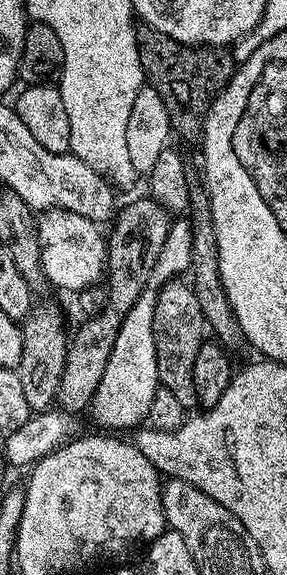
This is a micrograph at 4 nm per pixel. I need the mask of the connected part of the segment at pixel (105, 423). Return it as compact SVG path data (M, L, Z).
M126 319L120 325L114 347L110 351L110 359L106 363L106 371L102 375L102 383L98 383L98 391L91 401L90 414L104 431L120 431L116 429L132 429L135 425L144 425L149 420L156 390L162 385L162 378L158 375L158 347L154 343L152 322L148 319L132 320Z

